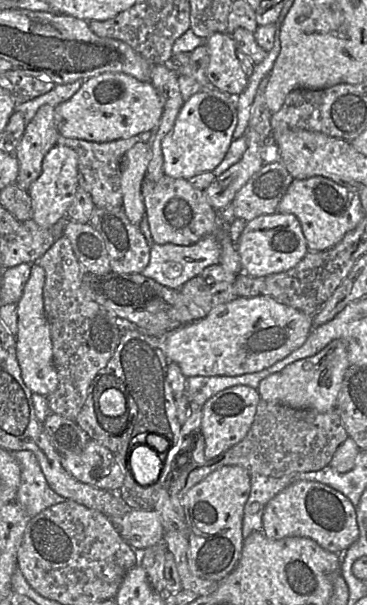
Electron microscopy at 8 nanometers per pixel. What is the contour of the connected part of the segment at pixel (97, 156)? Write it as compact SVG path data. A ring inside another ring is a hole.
M61 135L57 143L71 147L77 152L79 187L91 195L95 207L117 207L122 206L121 160L138 142L140 142L139 135L109 142L93 142Z

